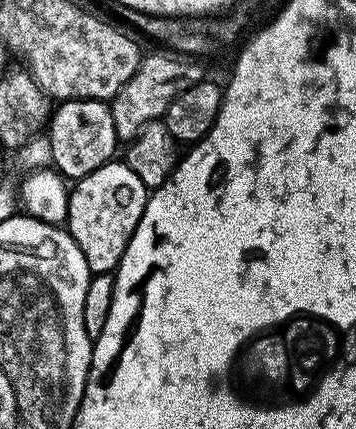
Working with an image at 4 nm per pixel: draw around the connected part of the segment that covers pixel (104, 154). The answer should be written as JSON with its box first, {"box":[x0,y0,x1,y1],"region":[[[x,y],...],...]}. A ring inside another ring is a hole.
{"box":[48,100,120,181],"region":[[[63,100],[53,109],[48,121],[53,167],[67,181],[83,180],[92,170],[111,163],[114,151],[120,148],[116,126],[112,122],[112,110],[104,100]]]}

